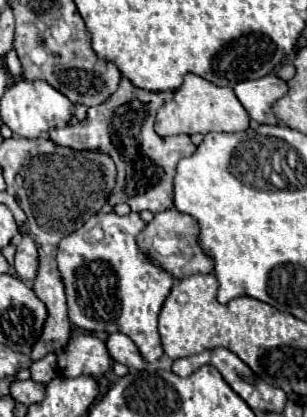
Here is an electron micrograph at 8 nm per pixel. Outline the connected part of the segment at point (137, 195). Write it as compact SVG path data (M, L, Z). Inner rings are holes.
M127 78L121 80L117 92L113 96L109 96L101 106L89 108L87 118L83 124L69 124L65 128L53 128L49 132L49 138L59 144L59 146L69 146L73 150L103 150L107 154L111 154L115 166L117 166L117 186L109 198L111 204L129 204L133 212L143 212L143 210L151 210L153 214L163 212L167 208L173 206L173 176L175 176L175 166L181 158L191 156L197 146L191 142L189 136L179 134L179 136L169 136L169 138L161 138L155 134L153 124L155 124L155 114L157 110L173 98L173 92L149 92L149 90L141 90L137 86L133 86Z

